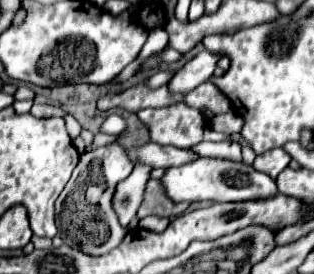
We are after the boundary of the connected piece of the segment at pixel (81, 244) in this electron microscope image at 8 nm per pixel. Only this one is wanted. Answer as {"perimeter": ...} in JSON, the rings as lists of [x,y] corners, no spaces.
{"perimeter":[[[111,143],[99,147],[91,153],[81,155],[79,165],[75,167],[65,191],[57,199],[57,227],[63,241],[83,253],[105,255],[115,249],[125,237],[125,229],[121,227],[117,213],[113,211],[113,191],[117,191],[117,183],[127,179],[131,171],[131,163],[119,143]]]}

